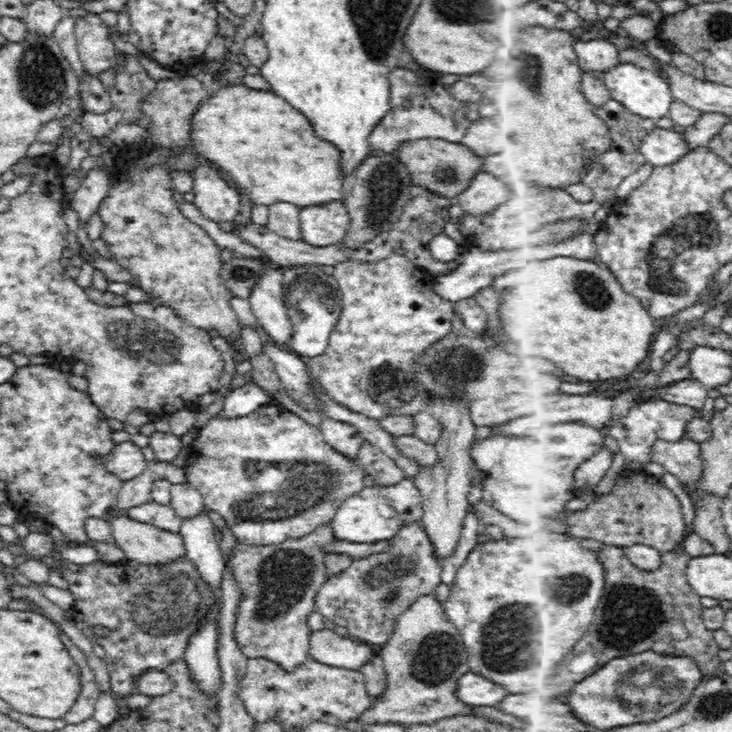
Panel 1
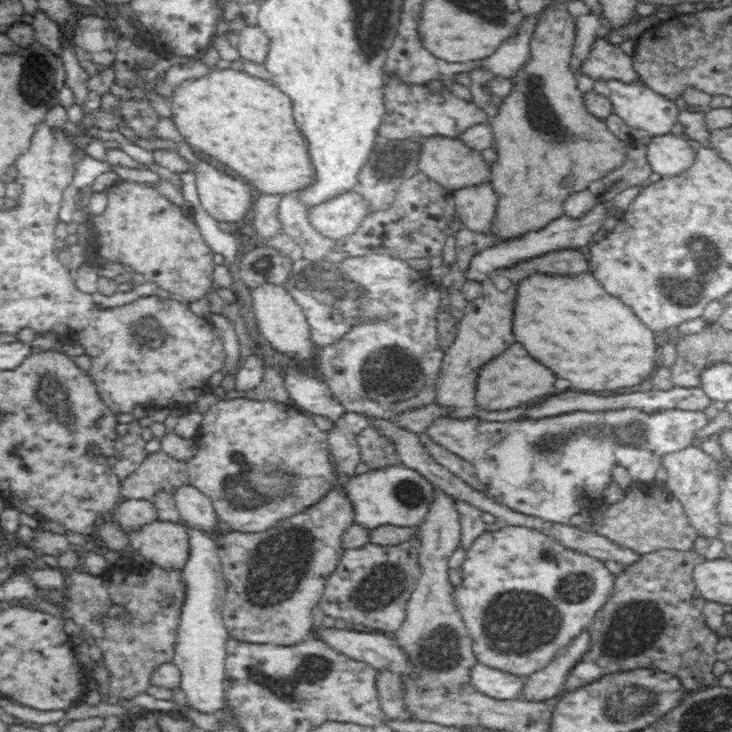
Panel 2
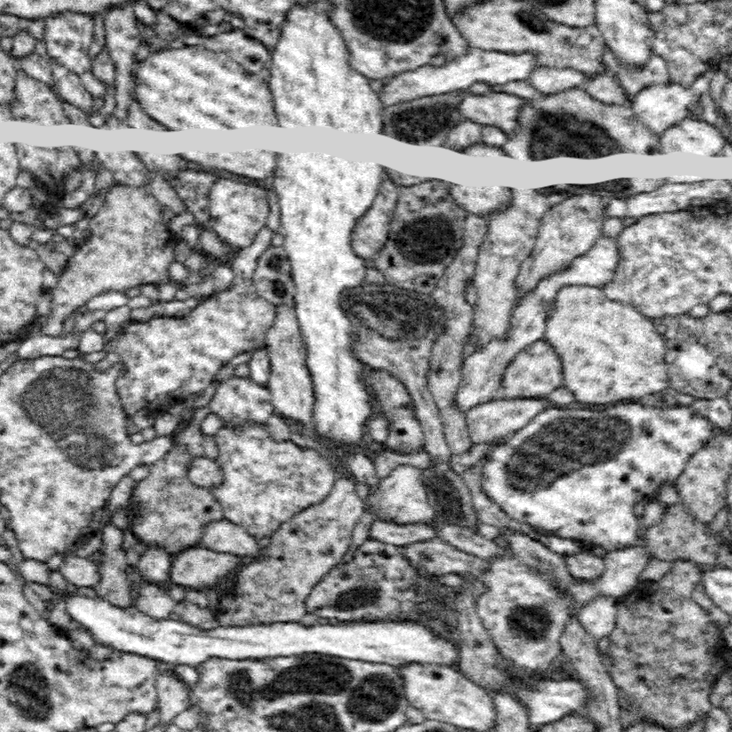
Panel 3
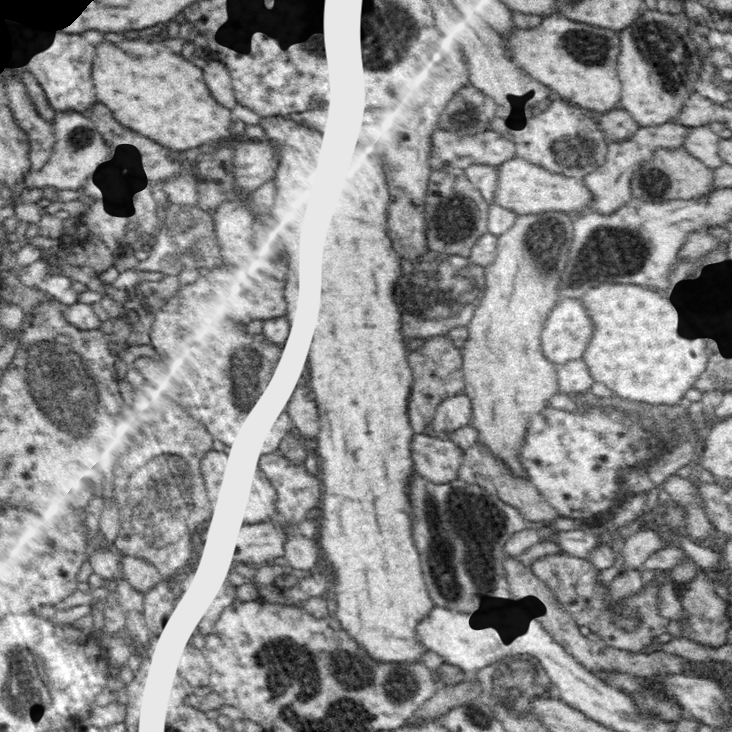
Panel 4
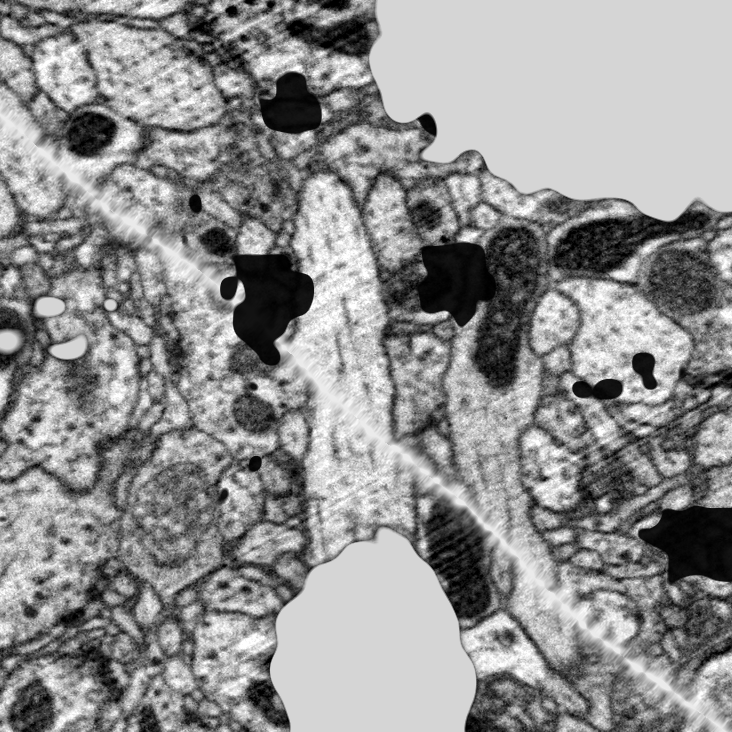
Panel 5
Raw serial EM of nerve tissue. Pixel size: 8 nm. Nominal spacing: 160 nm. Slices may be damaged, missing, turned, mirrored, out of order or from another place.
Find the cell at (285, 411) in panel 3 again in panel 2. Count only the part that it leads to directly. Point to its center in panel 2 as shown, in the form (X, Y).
(282, 322)

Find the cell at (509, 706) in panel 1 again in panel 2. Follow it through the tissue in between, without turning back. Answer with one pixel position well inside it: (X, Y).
(550, 682)

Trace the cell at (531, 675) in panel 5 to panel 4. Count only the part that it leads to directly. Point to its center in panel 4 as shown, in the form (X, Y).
(470, 640)

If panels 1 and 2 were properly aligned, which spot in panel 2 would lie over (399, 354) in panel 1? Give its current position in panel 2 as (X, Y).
(399, 346)

